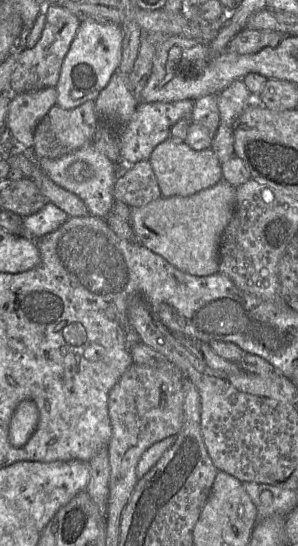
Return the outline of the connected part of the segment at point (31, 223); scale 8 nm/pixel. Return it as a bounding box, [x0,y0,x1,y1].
[22,203,69,238]

